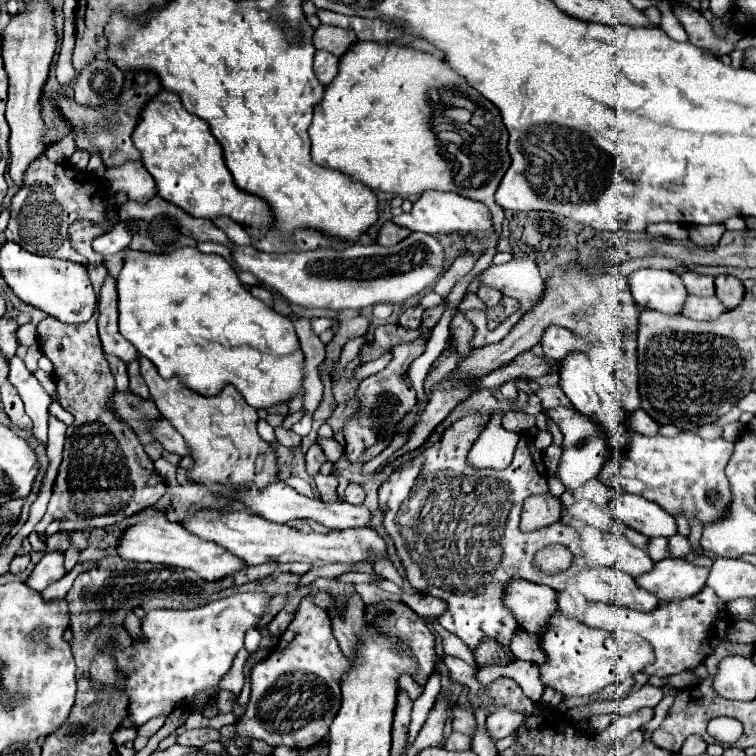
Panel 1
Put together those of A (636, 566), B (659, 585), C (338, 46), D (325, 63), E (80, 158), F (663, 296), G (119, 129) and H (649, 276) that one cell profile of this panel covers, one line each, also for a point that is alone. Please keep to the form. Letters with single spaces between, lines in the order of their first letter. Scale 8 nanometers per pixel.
A
B
C
D
E
F H
G

